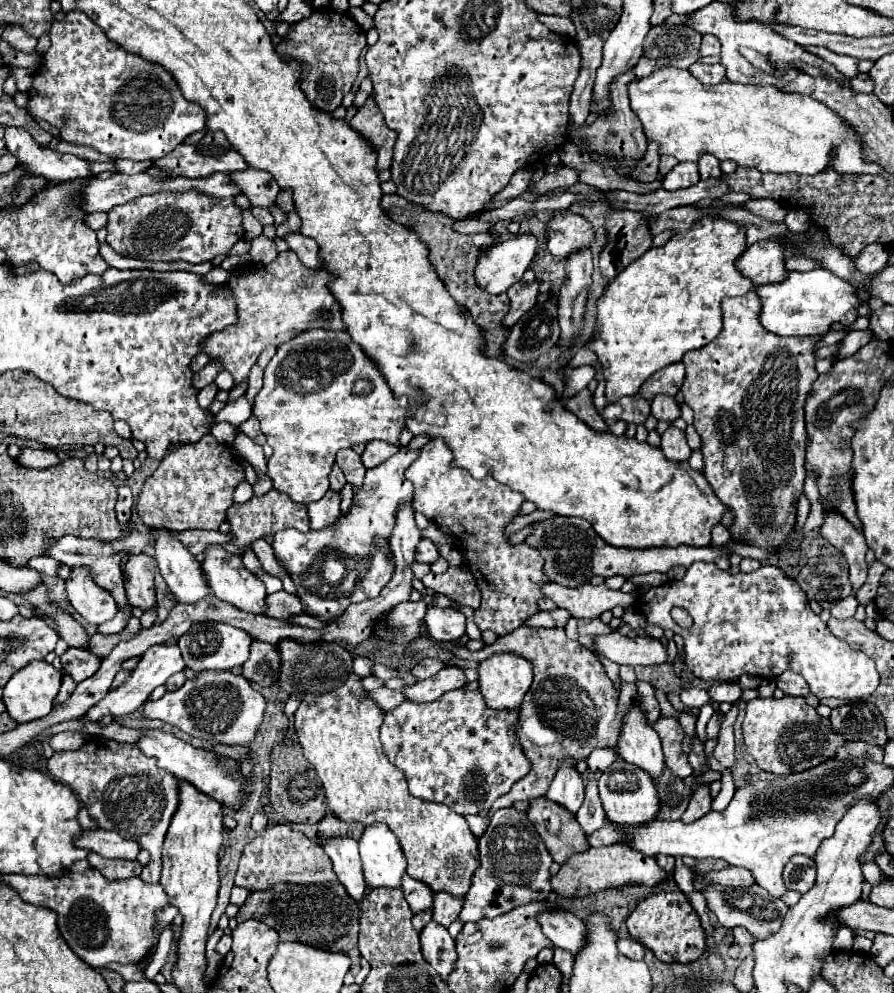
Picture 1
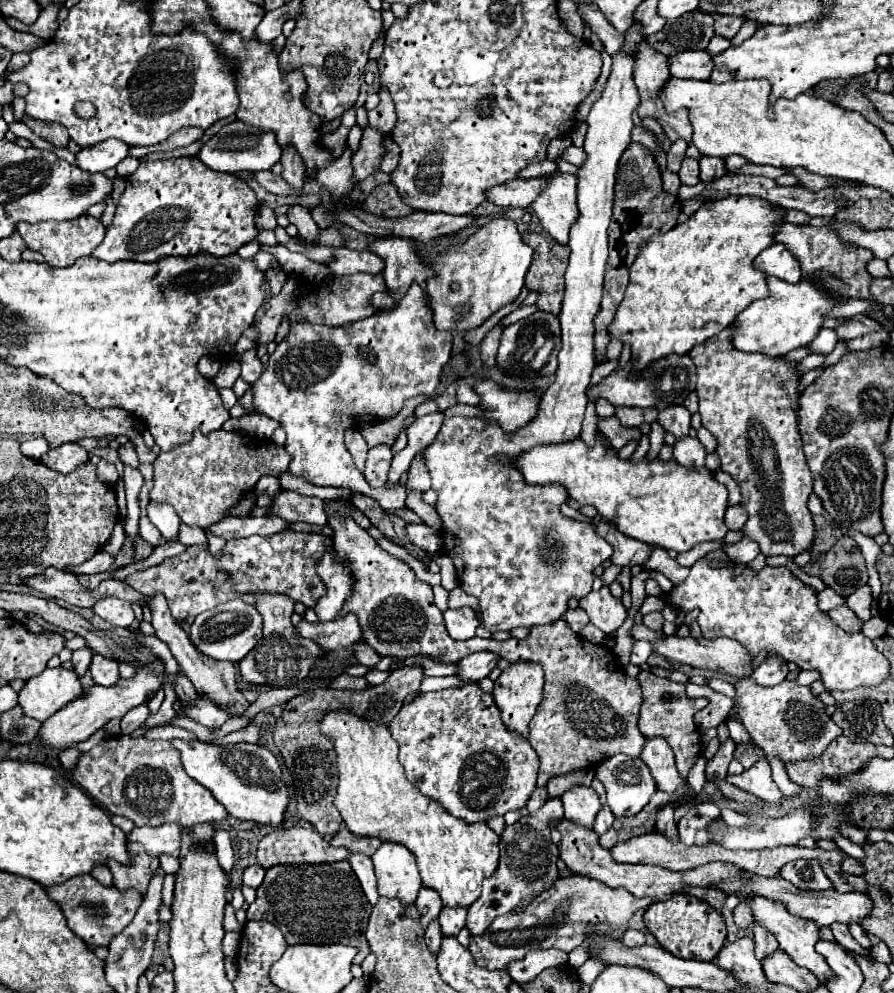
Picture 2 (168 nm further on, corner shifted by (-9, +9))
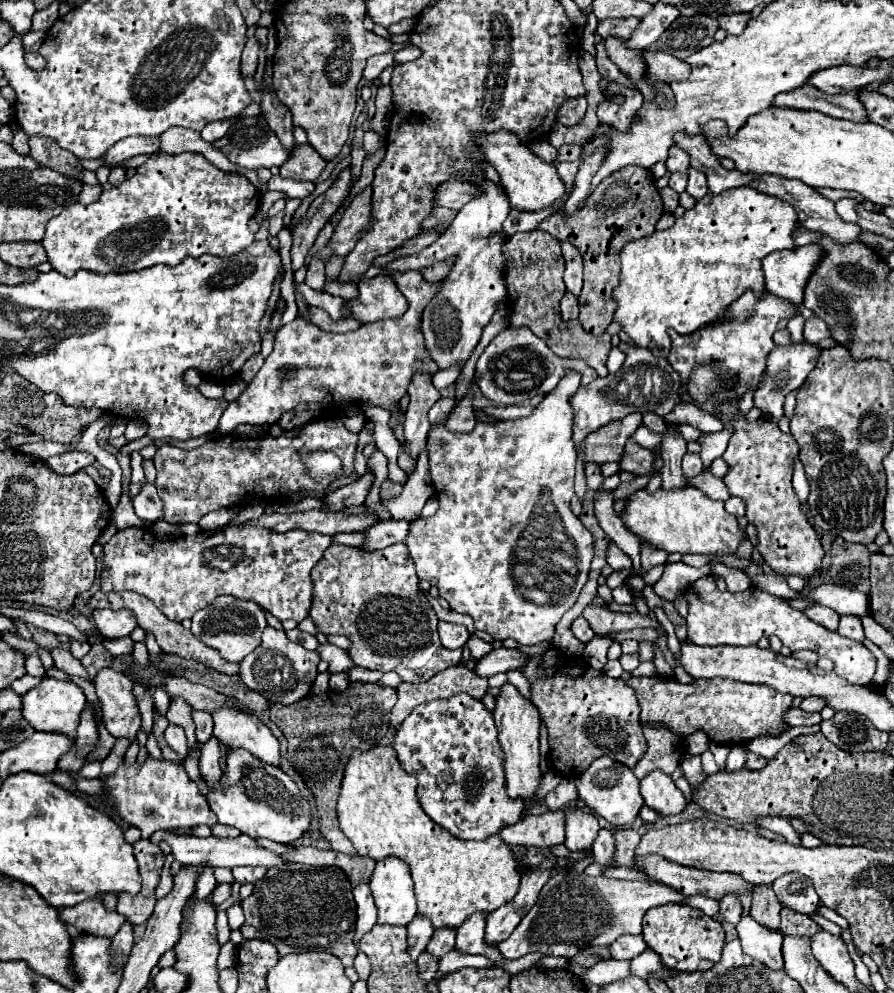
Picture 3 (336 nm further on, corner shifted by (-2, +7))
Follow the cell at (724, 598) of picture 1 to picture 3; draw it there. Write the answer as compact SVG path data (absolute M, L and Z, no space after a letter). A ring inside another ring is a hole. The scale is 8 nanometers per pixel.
M714 576L698 578L686 592L688 600L688 640L702 646L716 644L734 644L734 646L750 646L756 644L762 636L778 636L784 646L794 650L812 650L818 656L826 656L834 662L834 672L850 684L870 684L876 672L876 658L870 650L866 650L860 642L848 640L838 632L830 632L824 626L808 620L804 612L792 608L788 600L764 592L756 586L750 586L744 592L720 592L716 588Z

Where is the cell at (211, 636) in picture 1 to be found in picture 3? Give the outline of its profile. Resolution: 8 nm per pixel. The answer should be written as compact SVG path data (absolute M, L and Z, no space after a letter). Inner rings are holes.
M220 596L214 604L192 616L192 634L210 648L216 648L228 662L240 662L246 654L250 654L260 644L264 628L266 618L262 608L254 600L240 600L232 596Z

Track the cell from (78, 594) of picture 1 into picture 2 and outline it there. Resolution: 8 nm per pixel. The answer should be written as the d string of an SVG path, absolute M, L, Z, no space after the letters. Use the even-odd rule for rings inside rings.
M105 598L103 602L97 602L93 606L93 612L99 614L105 622L113 624L113 626L121 626L121 628L129 628L131 622L135 620L133 608L129 602L123 600L115 600L115 598Z

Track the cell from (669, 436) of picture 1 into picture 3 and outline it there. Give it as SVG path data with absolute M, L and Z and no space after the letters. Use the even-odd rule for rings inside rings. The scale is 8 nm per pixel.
M686 452L684 458L682 458L682 472L686 478L692 478L696 474L700 474L704 470L702 466L702 460L700 460L700 454L694 454L694 452Z

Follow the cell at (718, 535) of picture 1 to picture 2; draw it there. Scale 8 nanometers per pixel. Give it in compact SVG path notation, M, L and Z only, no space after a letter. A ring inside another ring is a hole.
M741 504L727 508L727 512L725 512L725 524L727 524L729 530L741 530L745 522L747 522L747 512L743 510Z

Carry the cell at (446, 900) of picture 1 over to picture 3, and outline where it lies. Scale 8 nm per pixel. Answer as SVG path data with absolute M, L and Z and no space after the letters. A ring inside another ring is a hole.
M436 928L432 940L428 942L428 952L434 954L436 958L442 958L446 952L454 948L454 936L456 936L456 930L452 928Z

